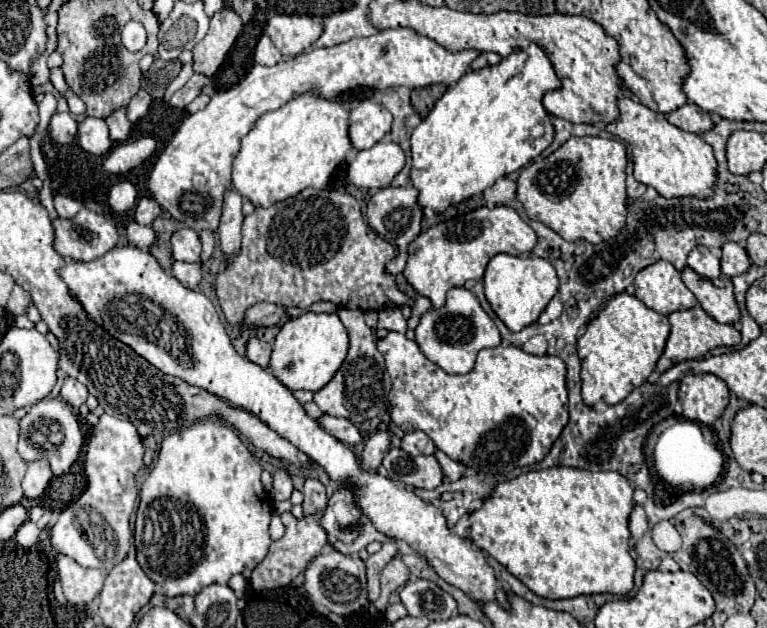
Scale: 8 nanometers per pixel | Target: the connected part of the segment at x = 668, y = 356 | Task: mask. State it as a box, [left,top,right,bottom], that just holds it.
[655,306,741,374]

